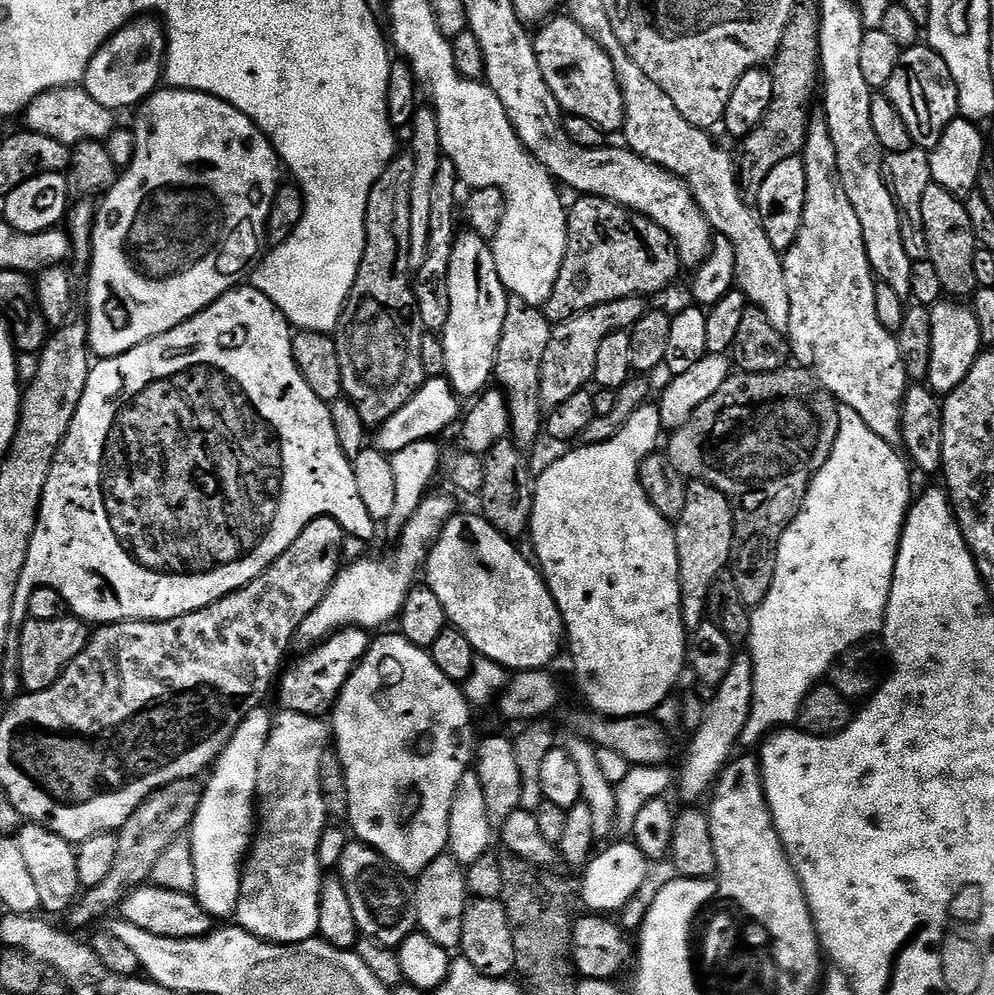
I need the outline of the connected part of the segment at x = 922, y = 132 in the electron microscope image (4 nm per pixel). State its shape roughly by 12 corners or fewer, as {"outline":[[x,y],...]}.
{"outline":[[901,51],[886,94],[913,145],[938,146],[960,110],[946,62]]}

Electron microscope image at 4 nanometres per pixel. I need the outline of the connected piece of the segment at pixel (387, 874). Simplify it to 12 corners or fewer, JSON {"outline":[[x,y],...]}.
{"outline":[[349,842],[338,874],[367,939],[417,931],[413,881]]}

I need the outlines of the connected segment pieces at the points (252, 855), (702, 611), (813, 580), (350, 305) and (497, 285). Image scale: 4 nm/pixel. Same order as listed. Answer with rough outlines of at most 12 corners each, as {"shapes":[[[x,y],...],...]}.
{"shapes":[[[275,713],[235,923],[318,933],[321,717]],[[692,480],[675,521],[685,629],[705,623],[732,558],[734,514]],[[854,410],[751,609],[742,737],[884,627],[910,464]],[[404,150],[370,190],[334,329],[343,395],[379,426],[426,379]],[[491,243],[450,254],[444,376],[475,398],[496,370],[509,291]]]}

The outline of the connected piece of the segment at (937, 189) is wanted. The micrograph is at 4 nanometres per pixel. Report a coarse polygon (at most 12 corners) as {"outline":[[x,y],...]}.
{"outline":[[937,184],[922,193],[927,260],[945,293],[978,287],[978,245],[964,200]]}

